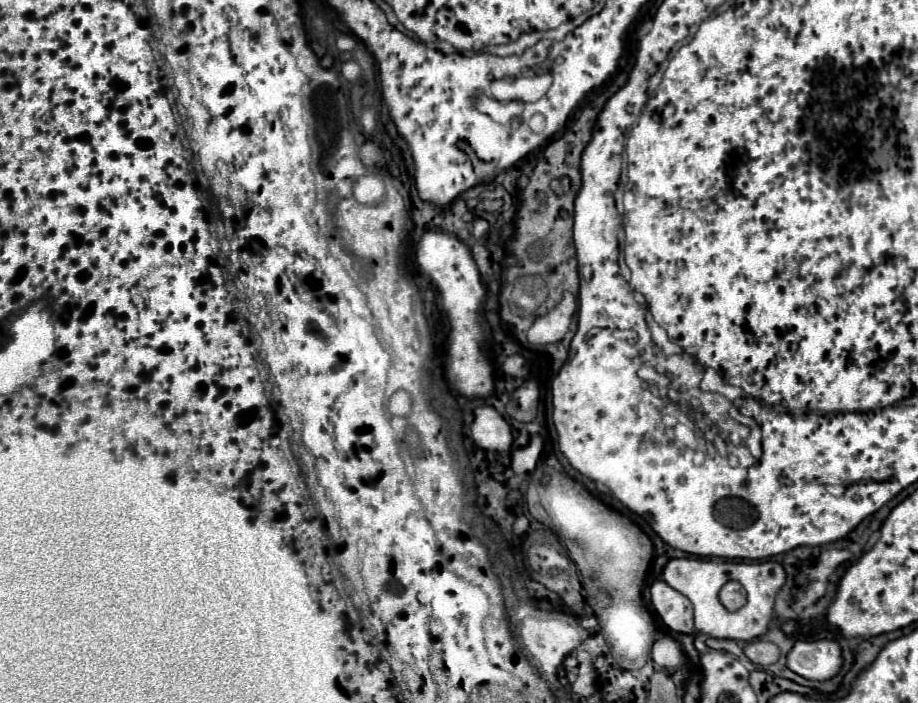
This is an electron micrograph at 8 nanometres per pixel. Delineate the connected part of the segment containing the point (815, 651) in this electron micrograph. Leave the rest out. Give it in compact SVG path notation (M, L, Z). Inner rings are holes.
M829 639L797 641L787 655L787 665L807 679L825 681L841 669L841 647Z

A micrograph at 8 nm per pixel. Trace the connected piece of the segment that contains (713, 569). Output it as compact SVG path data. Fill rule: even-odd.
M671 559L663 571L663 579L683 593L685 597L691 599L695 607L695 629L699 633L705 633L709 637L717 639L735 639L735 641L751 641L769 631L769 623L773 623L773 603L775 603L775 591L773 591L773 579L783 579L785 571L779 563L775 561L765 561L765 563L743 563L743 561L703 561L703 559ZM735 579L747 589L747 603L737 609L737 611L727 611L723 603L719 601L719 591L721 587L729 581Z

